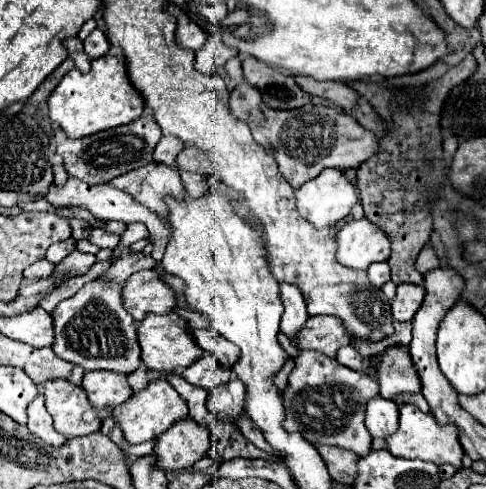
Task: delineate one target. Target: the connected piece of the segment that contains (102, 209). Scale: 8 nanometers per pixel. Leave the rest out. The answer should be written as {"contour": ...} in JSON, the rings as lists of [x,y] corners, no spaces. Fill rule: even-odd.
{"contour":[[[69,177],[67,183],[61,185],[61,187],[53,185],[53,187],[49,189],[49,193],[45,195],[45,199],[47,199],[53,207],[61,207],[61,205],[79,205],[79,207],[85,207],[85,209],[93,211],[93,215],[97,215],[97,217],[101,217],[101,219],[109,219],[109,221],[123,221],[123,223],[141,221],[141,223],[147,225],[147,229],[149,229],[149,233],[151,233],[151,245],[153,245],[151,257],[153,257],[155,261],[159,261],[159,259],[163,257],[163,253],[165,253],[165,247],[167,247],[167,241],[169,241],[171,231],[167,229],[167,225],[163,223],[163,219],[161,219],[155,211],[151,211],[149,207],[137,203],[137,201],[135,201],[131,195],[127,195],[125,191],[119,191],[119,189],[115,189],[115,187],[109,187],[109,185],[93,185],[93,187],[91,187],[91,185],[87,185],[87,183],[79,181],[79,179]]]}

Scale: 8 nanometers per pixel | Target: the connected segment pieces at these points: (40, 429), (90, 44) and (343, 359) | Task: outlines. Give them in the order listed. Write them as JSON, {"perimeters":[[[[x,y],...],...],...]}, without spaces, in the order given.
{"perimeters":[[[[39,395],[31,405],[29,405],[29,423],[27,423],[29,431],[39,437],[41,441],[45,441],[51,447],[63,447],[63,443],[67,441],[61,433],[55,431],[53,427],[53,419],[45,409],[45,401],[43,395]]],[[[95,29],[83,43],[85,43],[85,53],[91,59],[103,57],[111,49],[111,45],[109,45],[109,41],[107,41],[107,37],[105,37],[105,33],[101,29]]],[[[347,345],[347,347],[341,347],[341,351],[337,353],[337,357],[335,357],[341,365],[345,365],[345,367],[349,367],[349,369],[355,369],[355,371],[363,371],[365,369],[365,359],[355,351],[355,347],[353,345]]]]}

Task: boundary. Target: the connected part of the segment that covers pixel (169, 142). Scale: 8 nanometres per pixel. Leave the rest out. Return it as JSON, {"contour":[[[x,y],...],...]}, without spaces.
{"contour":[[[163,137],[159,143],[157,143],[157,149],[155,149],[155,155],[153,159],[167,165],[167,167],[177,167],[175,159],[177,155],[183,151],[183,143],[177,139],[177,137]]]}

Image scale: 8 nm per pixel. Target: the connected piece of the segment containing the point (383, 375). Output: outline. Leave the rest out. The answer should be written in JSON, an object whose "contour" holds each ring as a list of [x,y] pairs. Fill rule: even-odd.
{"contour":[[[407,347],[399,349],[399,365],[389,363],[389,359],[377,359],[377,381],[381,387],[381,397],[395,399],[403,393],[419,393],[421,391],[421,379],[417,369],[413,367],[411,355]]]}

